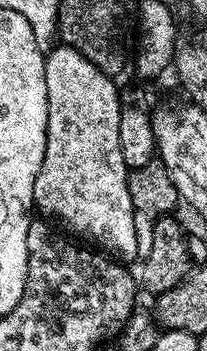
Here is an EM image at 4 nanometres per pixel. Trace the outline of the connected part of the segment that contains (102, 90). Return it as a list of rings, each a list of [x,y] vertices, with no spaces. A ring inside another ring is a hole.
[[[55,46],[46,53],[45,86],[47,87],[49,118],[47,119],[47,137],[45,138],[45,158],[41,162],[41,170],[37,174],[37,178],[33,182],[33,198],[35,199],[34,207],[37,209],[40,217],[46,218],[51,222],[56,222],[55,220],[63,220],[64,226],[62,225],[62,227],[66,229],[68,233],[76,232],[76,234],[71,233],[76,237],[88,236],[93,243],[100,244],[100,246],[95,246],[102,249],[104,253],[110,254],[112,257],[118,258],[120,261],[131,262],[127,260],[133,259],[135,255],[137,255],[136,257],[140,255],[141,244],[139,248],[139,232],[135,229],[137,213],[133,206],[133,198],[129,198],[129,186],[127,185],[129,169],[125,166],[125,158],[121,155],[121,102],[119,101],[121,88],[120,85],[117,86],[115,83],[116,81],[112,79],[112,77],[106,76],[106,74],[104,74],[96,64],[89,62],[89,58],[85,58],[75,48]]]

